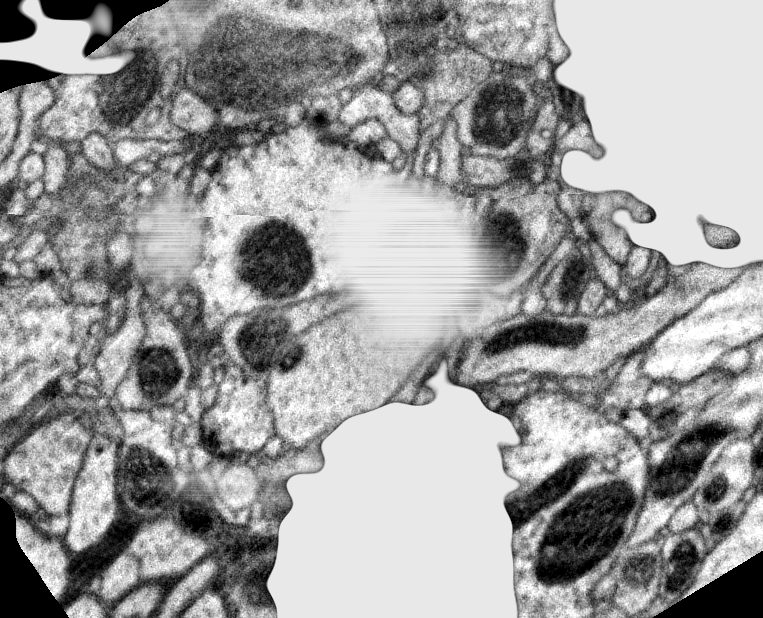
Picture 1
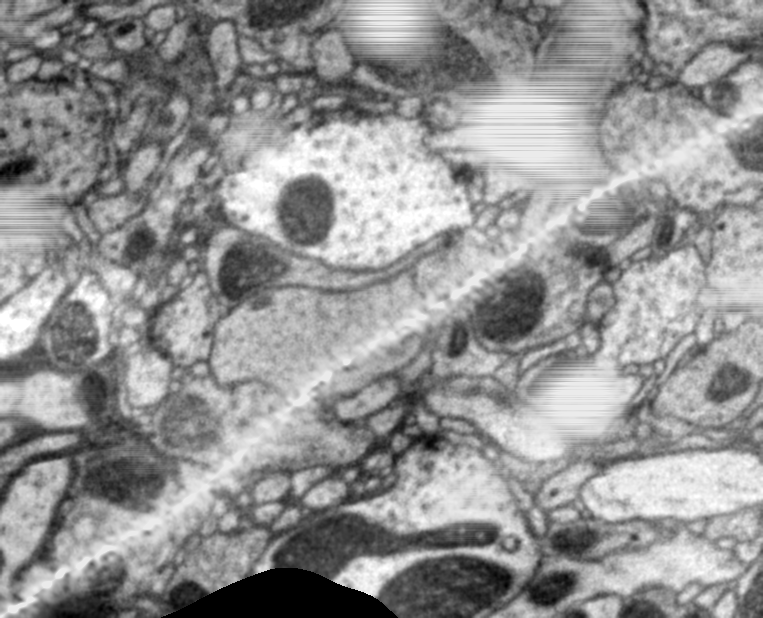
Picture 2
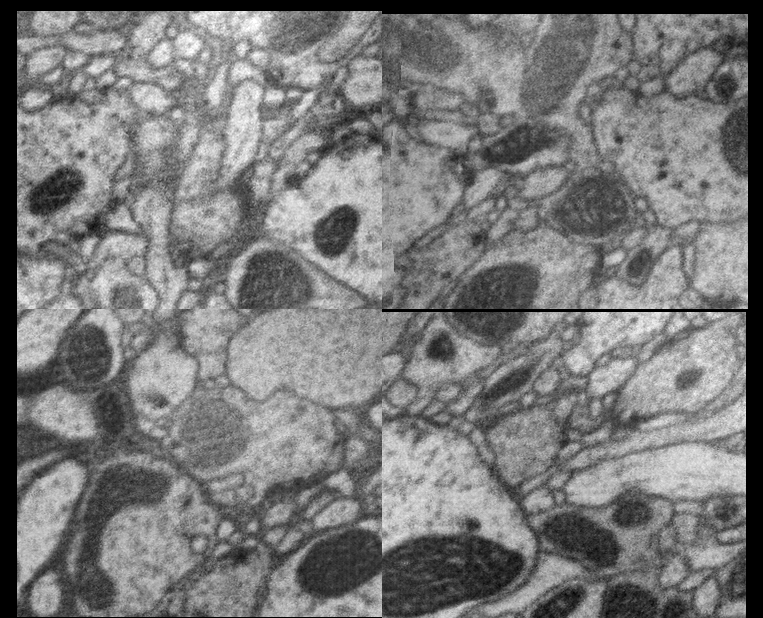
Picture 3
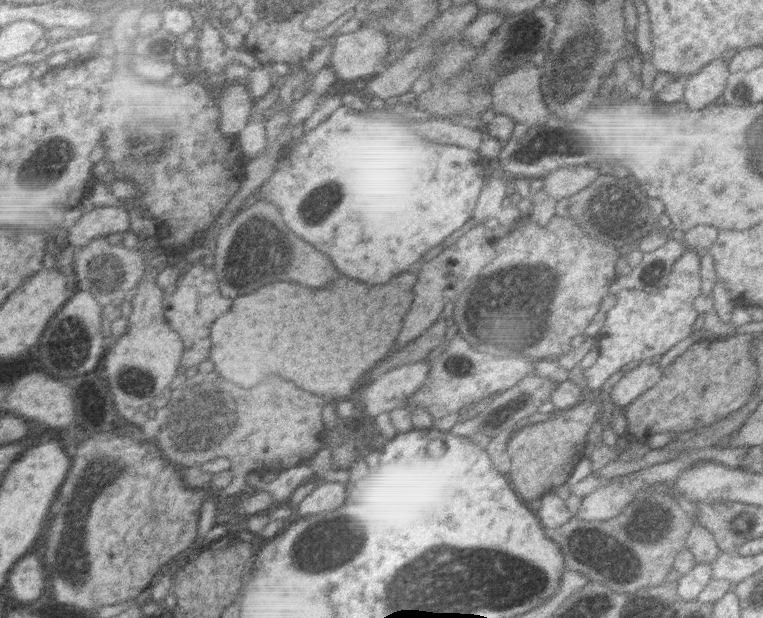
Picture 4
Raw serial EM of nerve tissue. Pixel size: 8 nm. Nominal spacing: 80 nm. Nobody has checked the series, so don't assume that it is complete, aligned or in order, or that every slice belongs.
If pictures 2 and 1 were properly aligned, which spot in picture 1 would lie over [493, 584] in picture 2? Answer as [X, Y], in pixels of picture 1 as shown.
[629, 492]

